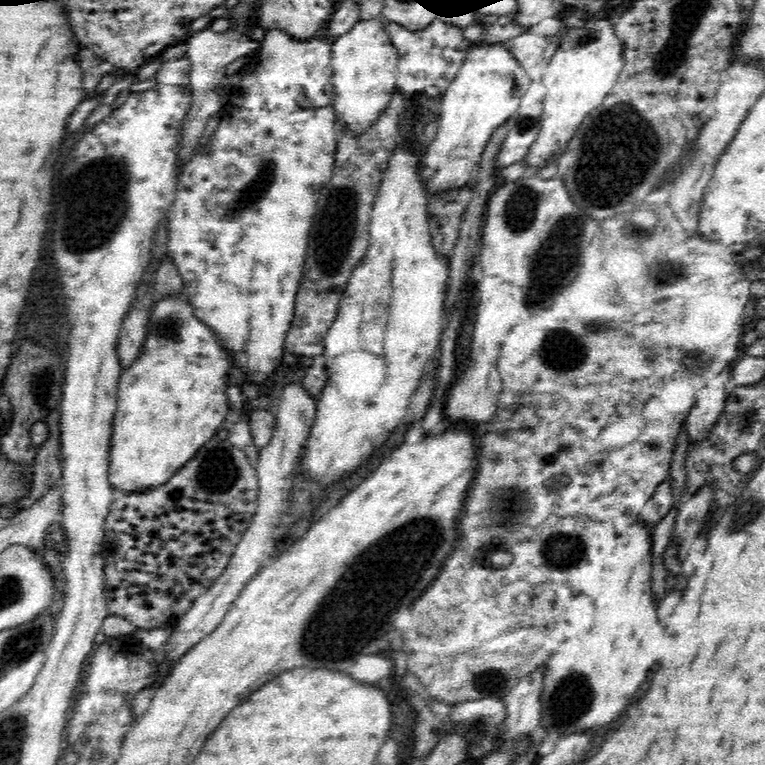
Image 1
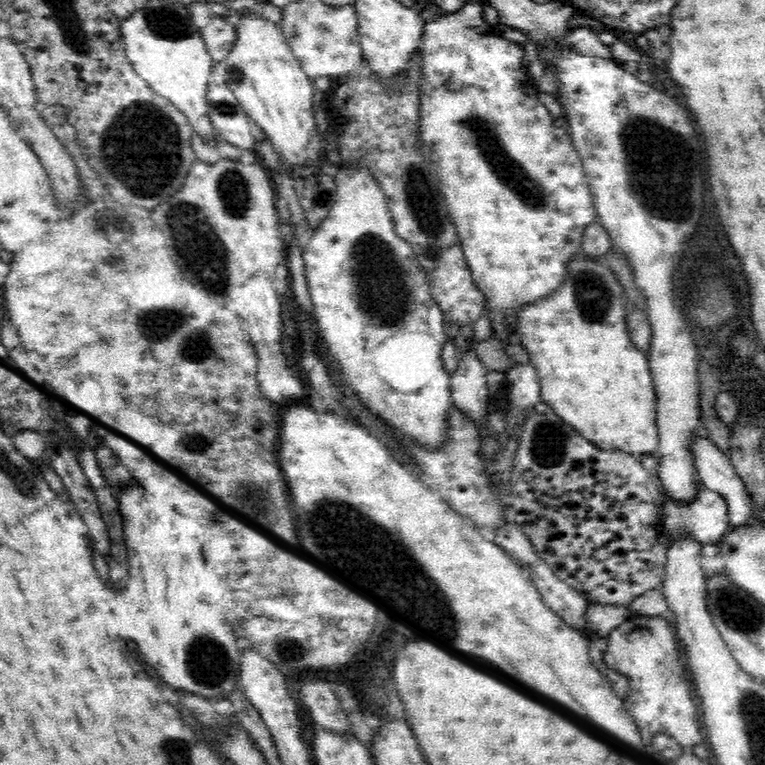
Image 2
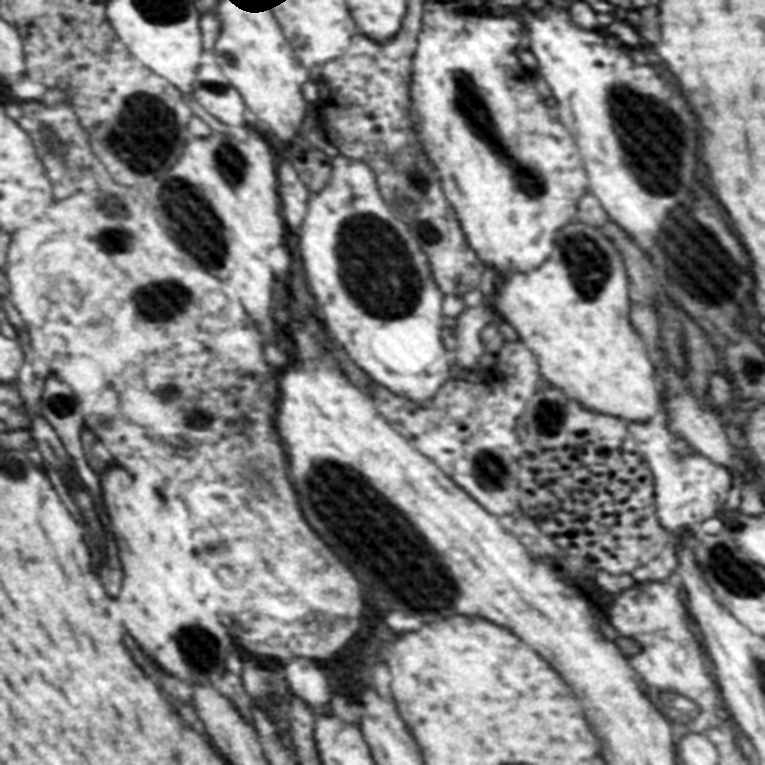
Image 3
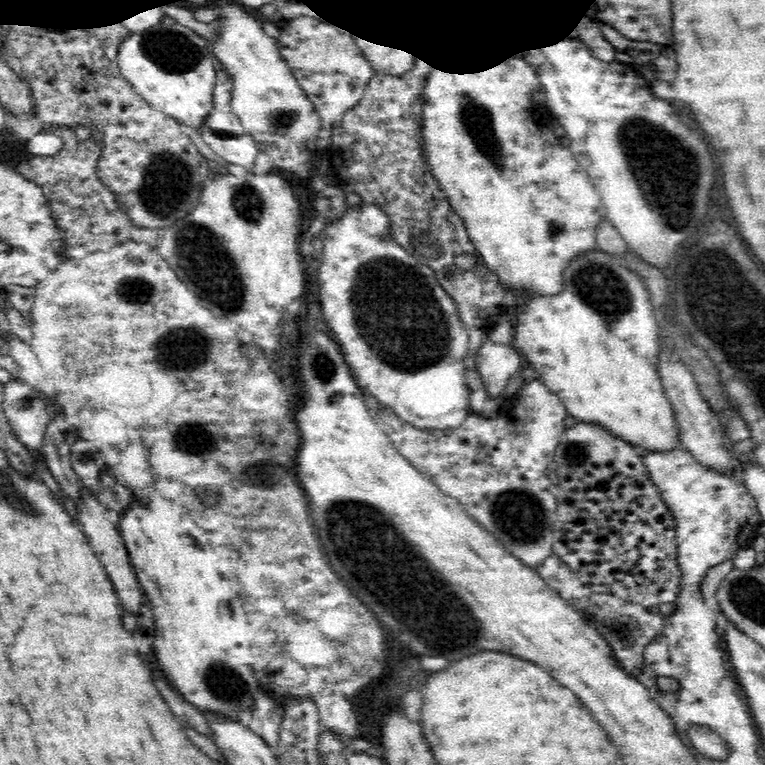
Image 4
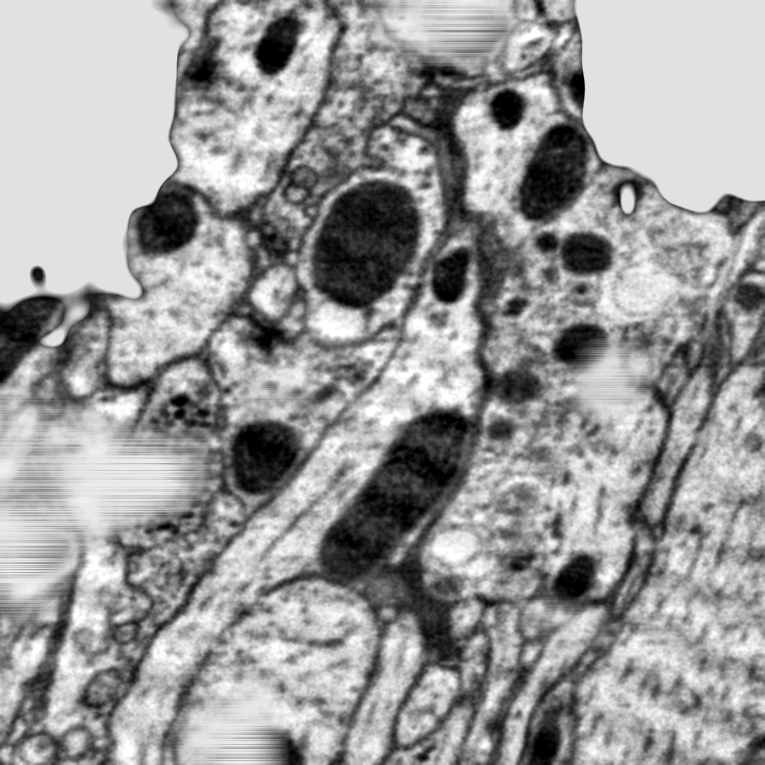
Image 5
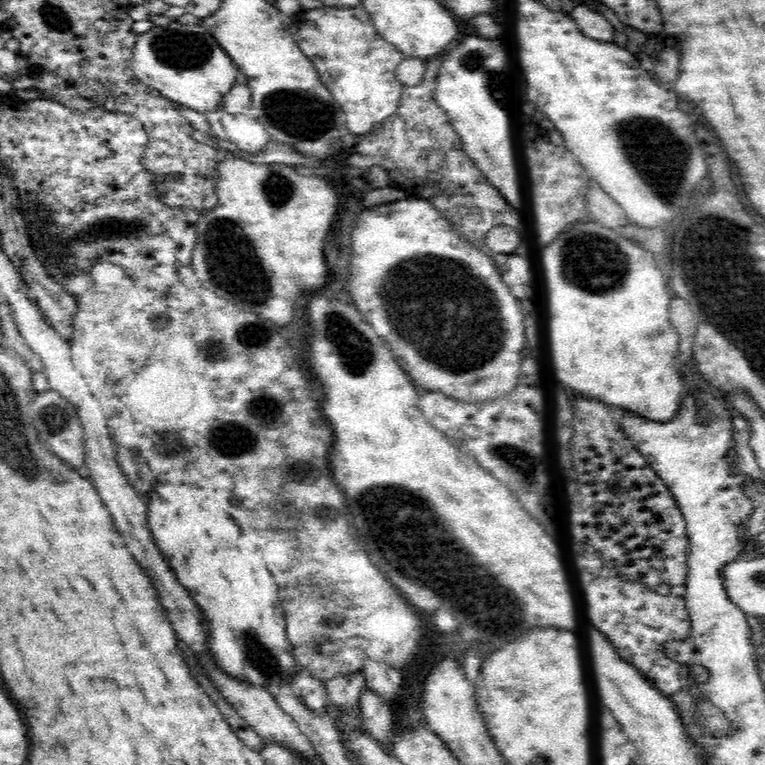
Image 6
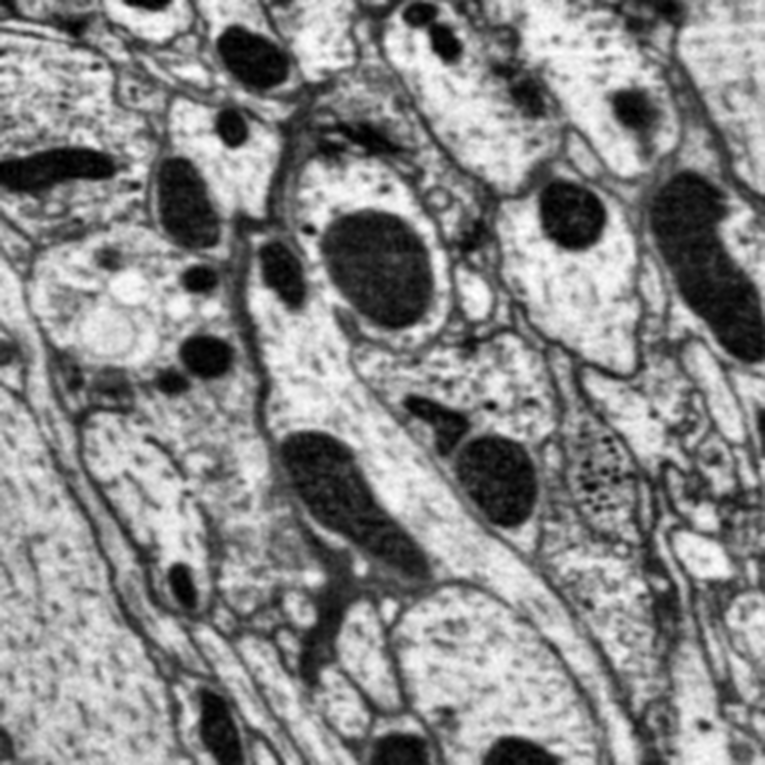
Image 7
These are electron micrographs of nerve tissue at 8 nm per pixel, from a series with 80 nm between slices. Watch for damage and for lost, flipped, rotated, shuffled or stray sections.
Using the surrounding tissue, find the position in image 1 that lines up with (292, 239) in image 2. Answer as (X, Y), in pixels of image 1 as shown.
(464, 250)

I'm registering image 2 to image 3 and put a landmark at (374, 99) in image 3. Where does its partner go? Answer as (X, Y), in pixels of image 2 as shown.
(380, 116)

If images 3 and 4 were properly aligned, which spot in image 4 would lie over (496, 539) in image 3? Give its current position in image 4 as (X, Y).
(524, 582)

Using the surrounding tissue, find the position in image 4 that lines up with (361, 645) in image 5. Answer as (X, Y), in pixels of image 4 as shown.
(440, 716)

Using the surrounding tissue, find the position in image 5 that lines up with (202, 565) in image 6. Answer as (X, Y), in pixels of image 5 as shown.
(624, 464)

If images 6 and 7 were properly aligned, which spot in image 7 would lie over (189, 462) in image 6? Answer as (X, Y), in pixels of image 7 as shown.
(128, 403)

